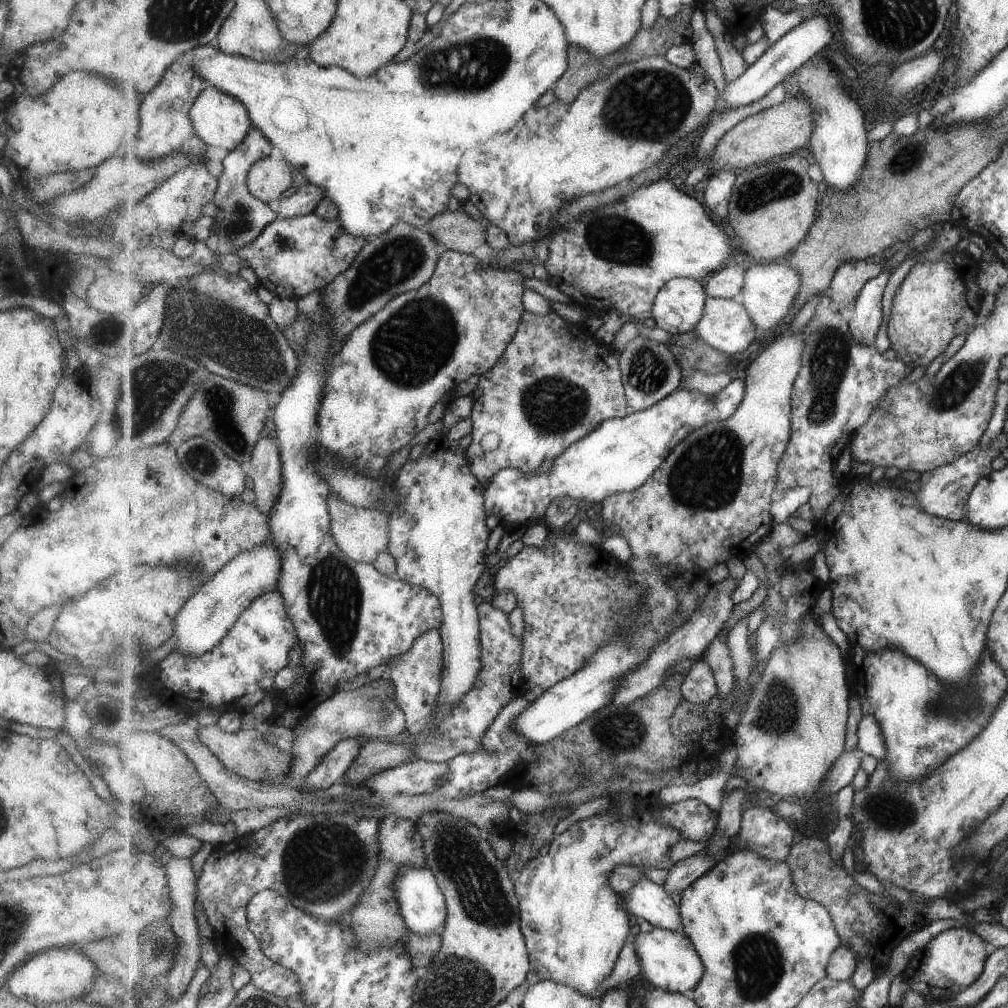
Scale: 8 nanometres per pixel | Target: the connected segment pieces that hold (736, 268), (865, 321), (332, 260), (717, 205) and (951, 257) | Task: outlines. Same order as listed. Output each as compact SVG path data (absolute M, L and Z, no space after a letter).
M731 262L706 278L709 297L740 299L746 281L746 263Z
M883 271L877 278L871 279L860 292L855 302L853 318L850 321L852 335L859 344L875 346L879 328L883 326L883 294L887 288L889 271Z
M317 213L293 218L279 218L272 222L249 246L239 250L237 256L246 258L247 267L256 274L261 286L274 292L277 297L299 300L312 292L322 291L339 275L352 267L359 253L373 237L353 236L339 219L329 220Z
M719 171L710 177L704 190L704 201L713 218L725 227L730 215L731 195L739 172Z
M958 242L936 261L916 262L895 291L886 332L891 342L890 347L896 352L896 357L901 359L908 368L922 366L925 369L935 358L939 358L945 352L945 348L951 344L951 340L955 340L963 332L969 336L983 320L979 315L983 291L976 292L975 300L973 300L971 288L969 288L971 270L973 270L973 278L975 278L975 272L980 270L979 262L971 258L959 246Z

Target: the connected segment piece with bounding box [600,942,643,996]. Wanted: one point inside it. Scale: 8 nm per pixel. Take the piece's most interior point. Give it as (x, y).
(628, 965)

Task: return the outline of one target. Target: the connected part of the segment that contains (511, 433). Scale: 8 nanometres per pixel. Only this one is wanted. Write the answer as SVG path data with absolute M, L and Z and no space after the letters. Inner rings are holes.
M525 311L523 315L520 327L513 337L513 340L509 343L505 354L501 357L501 360L497 362L489 373L482 375L478 378L477 389L471 394L475 399L474 409L470 418L473 421L474 429L472 430L472 441L466 449L466 455L469 459L472 471L475 476L480 480L480 483L487 488L490 482L493 482L493 477L506 468L521 469L524 473L535 473L542 469L543 462L547 458L555 460L560 457L572 444L585 438L589 433L592 433L602 422L609 419L624 419L629 416L629 404L628 397L626 396L626 390L624 385L622 366L620 365L619 353L613 350L613 346L601 344L594 334L591 334L585 324L574 325L567 322L562 316L559 316L555 311L552 311L551 315L537 316L536 314ZM487 434L497 434L499 438L498 447L494 450L485 450L483 448L483 438Z

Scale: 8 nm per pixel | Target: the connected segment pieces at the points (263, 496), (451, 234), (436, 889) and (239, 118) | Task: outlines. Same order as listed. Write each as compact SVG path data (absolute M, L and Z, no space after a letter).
M265 432L259 439L256 449L254 450L254 458L251 462L255 467L253 476L253 491L256 499L253 501L268 517L272 515L276 507L279 497L282 495L284 485L284 460L280 453L280 444L274 432Z
M461 210L442 212L429 222L434 225L436 241L451 251L472 253L487 240L482 223Z
M405 865L394 878L394 882L400 914L405 919L409 930L420 935L439 932L446 923L448 910L446 896L441 890L435 873L428 866Z
M209 85L209 88L195 99L190 115L195 130L208 145L226 148L229 152L239 147L248 138L249 131L254 125L244 102L213 85Z

